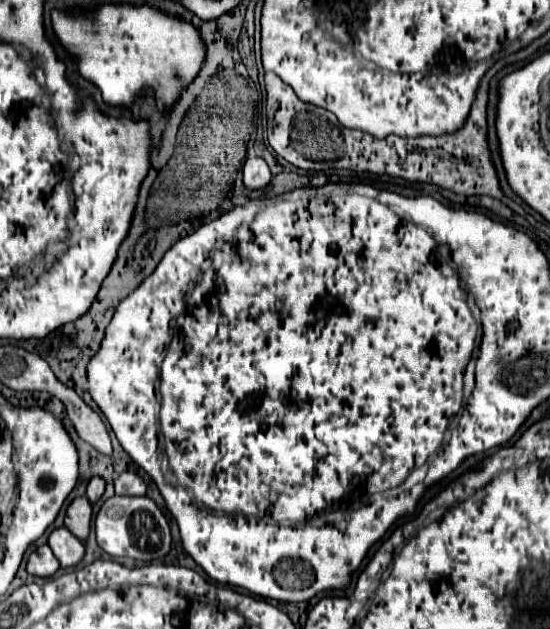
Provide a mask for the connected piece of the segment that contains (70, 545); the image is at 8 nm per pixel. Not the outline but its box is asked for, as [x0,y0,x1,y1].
[49,527,85,569]

